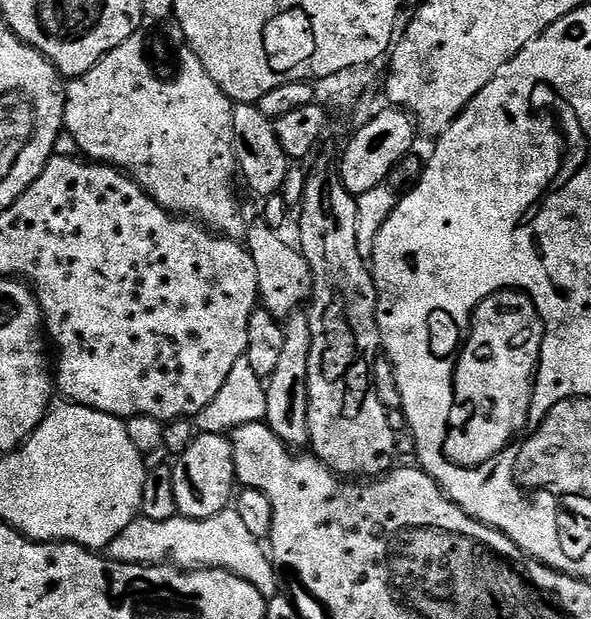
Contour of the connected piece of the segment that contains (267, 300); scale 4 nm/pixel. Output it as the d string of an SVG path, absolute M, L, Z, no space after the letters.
M258 216L247 221L244 231L244 244L251 257L254 258L254 266L258 277L258 300L261 307L267 309L268 313L274 319L287 319L290 313L297 311L311 297L313 286L313 274L310 270L309 263L306 258L301 255L299 249L286 241L282 240L278 235L274 234L273 228L268 224L267 220Z

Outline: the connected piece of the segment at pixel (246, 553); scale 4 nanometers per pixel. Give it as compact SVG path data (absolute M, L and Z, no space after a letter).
M232 506L223 508L221 512L205 520L192 520L189 516L179 514L166 522L154 522L143 518L134 519L130 522L130 526L126 526L126 530L122 530L122 534L118 534L118 538L114 538L114 542L108 544L106 552L111 559L120 560L124 564L158 564L170 558L171 563L185 570L221 568L250 582L250 586L254 586L254 590L258 590L258 594L262 594L267 601L274 599L278 594L278 588L276 588L277 569L274 567L265 545L256 540L254 534L250 534L249 528L243 524L242 518L238 518L236 509Z

